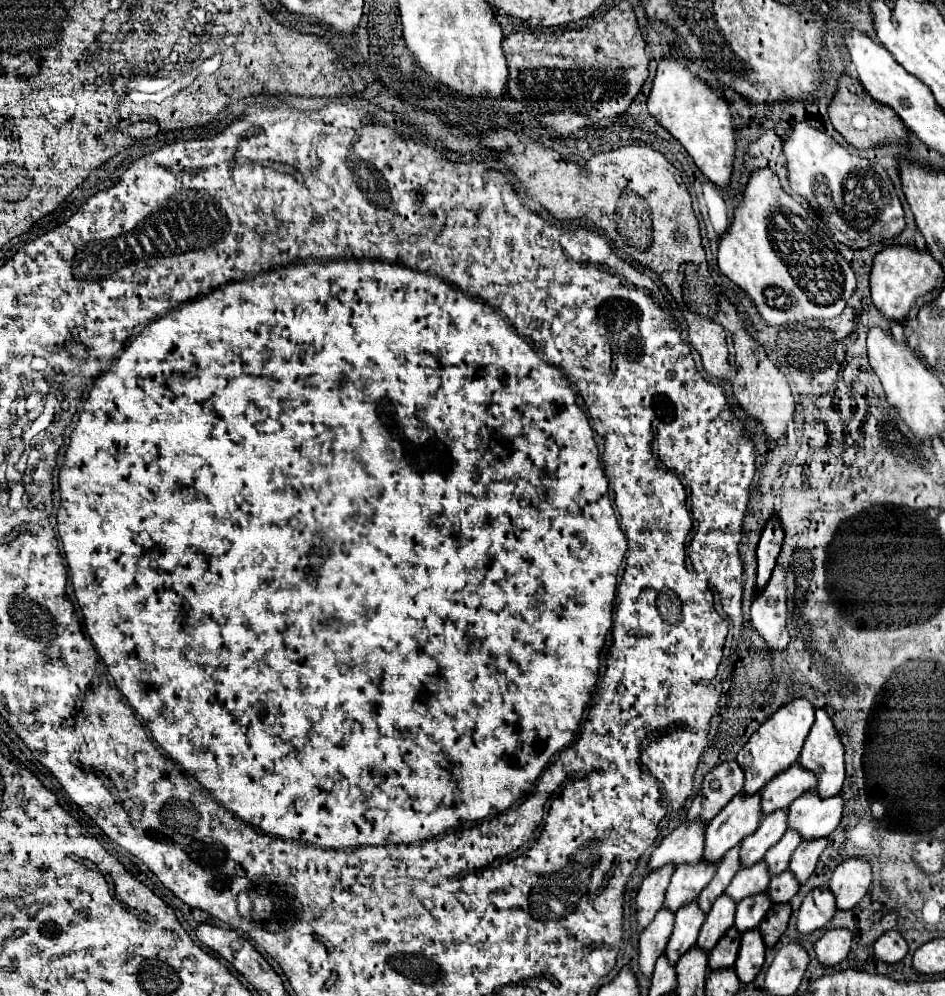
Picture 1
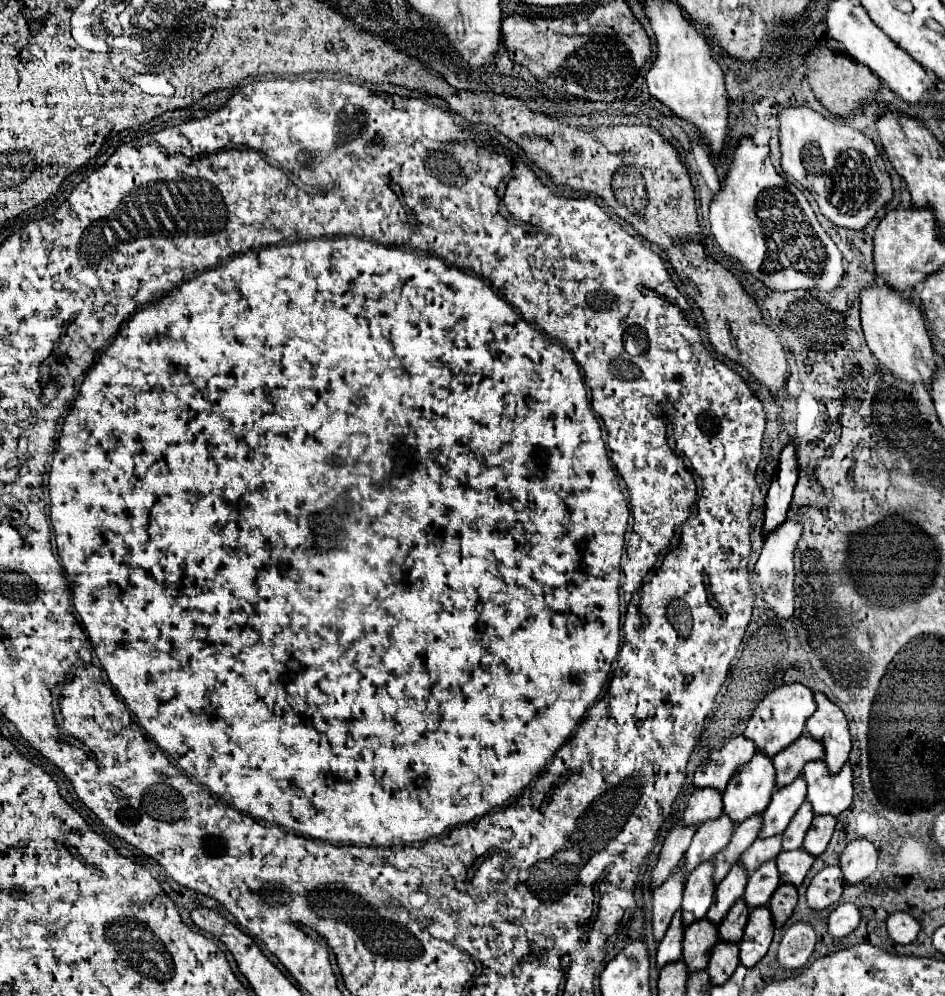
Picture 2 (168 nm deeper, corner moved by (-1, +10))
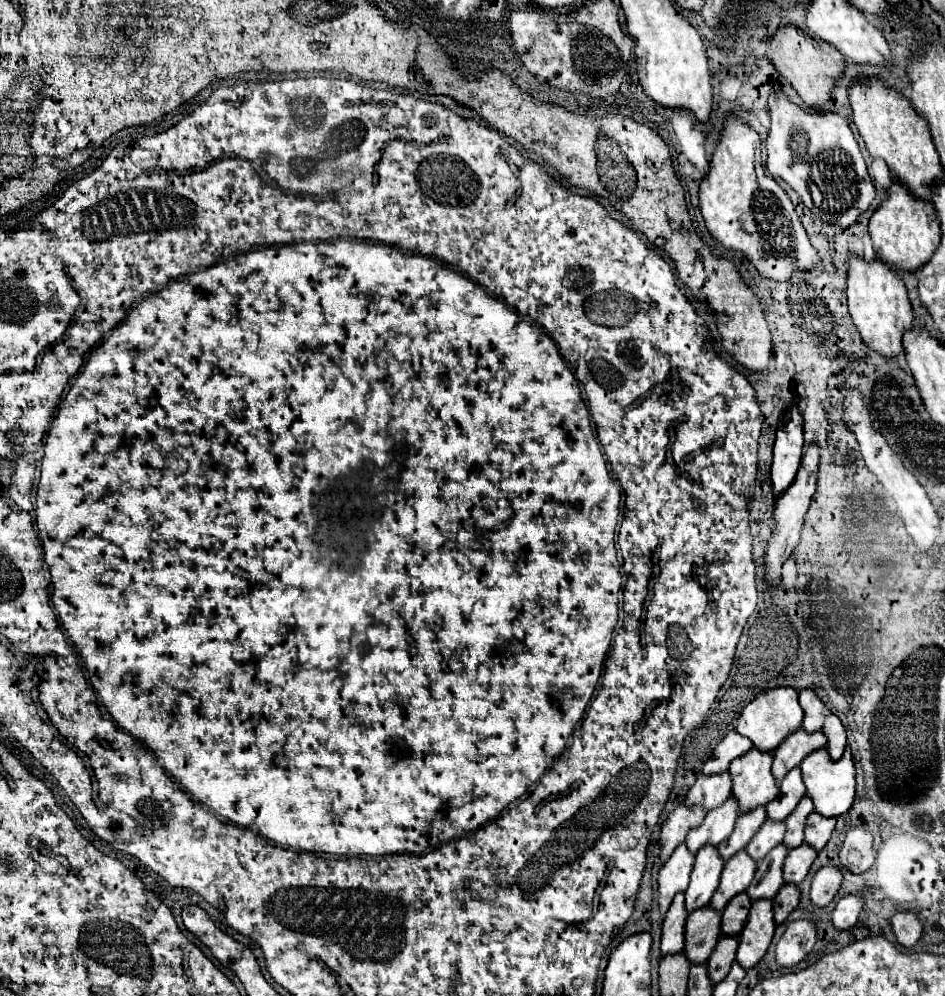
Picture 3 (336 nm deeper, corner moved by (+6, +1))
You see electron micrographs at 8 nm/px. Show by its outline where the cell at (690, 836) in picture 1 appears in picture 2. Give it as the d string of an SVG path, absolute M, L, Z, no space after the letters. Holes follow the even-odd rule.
M697 788L687 804L683 814L683 824L703 824L723 814L721 792L715 788Z

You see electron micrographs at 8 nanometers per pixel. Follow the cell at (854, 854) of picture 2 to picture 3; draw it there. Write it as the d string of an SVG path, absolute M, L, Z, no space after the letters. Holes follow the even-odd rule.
M856 827L850 829L842 849L840 849L840 865L854 875L866 873L874 863L874 849L872 849L872 835L864 829Z

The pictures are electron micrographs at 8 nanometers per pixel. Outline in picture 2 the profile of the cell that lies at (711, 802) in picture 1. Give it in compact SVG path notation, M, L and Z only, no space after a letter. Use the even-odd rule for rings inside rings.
M745 736L731 738L721 750L713 752L705 762L699 764L695 772L695 788L715 788L719 792L725 790L729 778L737 772L737 768L751 760L757 746L753 740Z

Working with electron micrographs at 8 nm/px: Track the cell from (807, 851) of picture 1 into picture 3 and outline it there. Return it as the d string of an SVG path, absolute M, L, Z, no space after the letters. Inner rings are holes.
M810 813L808 821L806 821L806 831L804 831L804 841L806 845L810 845L816 853L820 853L824 849L824 845L828 843L832 831L834 831L836 819L832 817L822 817L820 813Z

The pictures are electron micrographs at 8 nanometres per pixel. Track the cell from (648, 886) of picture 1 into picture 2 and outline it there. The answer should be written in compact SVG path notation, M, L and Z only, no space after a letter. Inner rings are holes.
M677 822L671 832L665 836L665 842L663 842L663 850L659 854L659 860L657 860L657 866L653 870L653 884L651 888L657 888L665 876L669 876L669 870L673 870L679 860L683 858L683 854L687 852L689 844L691 844L691 838L695 834L699 826L685 826L683 822Z

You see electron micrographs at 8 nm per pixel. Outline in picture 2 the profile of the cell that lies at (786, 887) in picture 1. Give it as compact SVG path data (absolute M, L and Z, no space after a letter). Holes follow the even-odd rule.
M797 848L791 852L781 852L777 856L777 868L781 872L781 882L799 886L803 882L803 878L807 876L809 868L813 866L815 856L811 856L805 848Z

